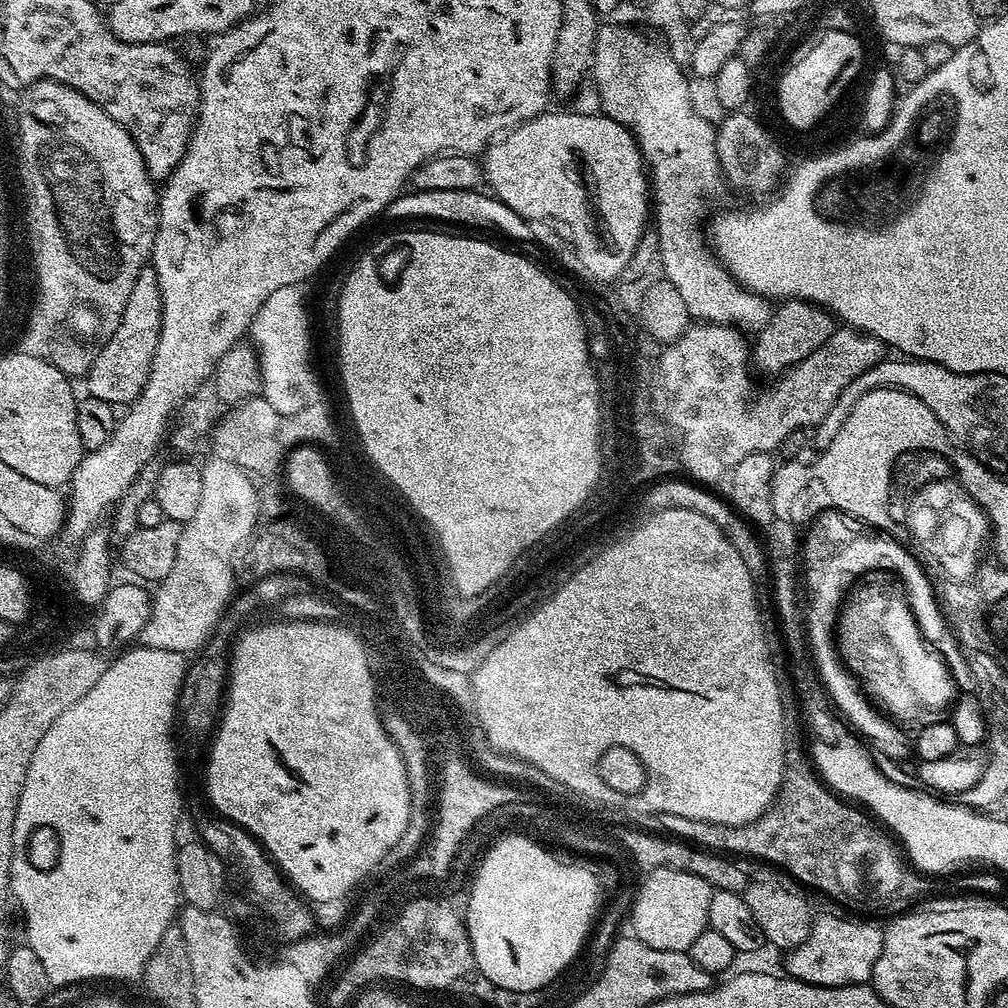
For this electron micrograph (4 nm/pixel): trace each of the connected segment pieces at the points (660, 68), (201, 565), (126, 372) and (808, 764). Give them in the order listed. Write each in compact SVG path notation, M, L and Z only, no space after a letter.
M605 23L596 34L590 76L596 79L594 87L599 92L603 115L628 127L628 131L636 139L636 145L640 147L642 160L650 173L650 196L654 201L654 228L656 224L656 236L660 239L663 279L672 283L678 289L678 294L682 294L686 310L693 321L731 324L745 333L758 333L771 318L773 305L765 297L743 288L700 237L700 223L708 208L708 196L714 195L716 187L722 184L722 173L716 153L716 128L696 109L686 72L684 77L683 70L654 37L647 36L636 28Z
M219 458L210 460L202 468L204 477L198 510L194 518L182 525L178 558L170 574L159 581L157 588L160 589L155 589L152 597L152 613L138 637L139 643L149 648L185 654L196 654L203 649L234 599L236 567L243 556L245 559L258 528L256 515L262 512L261 497L252 485L253 477L239 463Z
M145 266L138 274L138 282L134 282L134 290L130 290L130 302L126 302L118 330L99 345L94 366L86 377L87 395L102 398L102 402L110 402L114 406L127 406L139 398L152 373L152 359L160 341L161 326L162 294L158 274L151 266Z
M788 682L781 683L780 692L787 740L782 782L771 806L753 824L743 824L737 828L681 818L678 814L662 814L658 818L661 833L717 854L731 854L736 858L753 856L756 860L777 864L806 887L817 888L836 900L844 900L846 907L857 908L860 914L899 909L911 905L915 896L940 898L945 893L996 894L992 892L999 890L1001 877L992 870L976 870L980 872L972 872L969 876L953 875L948 878L953 880L943 884L940 881L943 879L925 878L915 867L909 866L897 841L883 827L873 823L859 807L841 798L820 779L805 749L804 752L800 749L800 740L796 737L800 724L802 728L802 708L797 693L792 693Z

